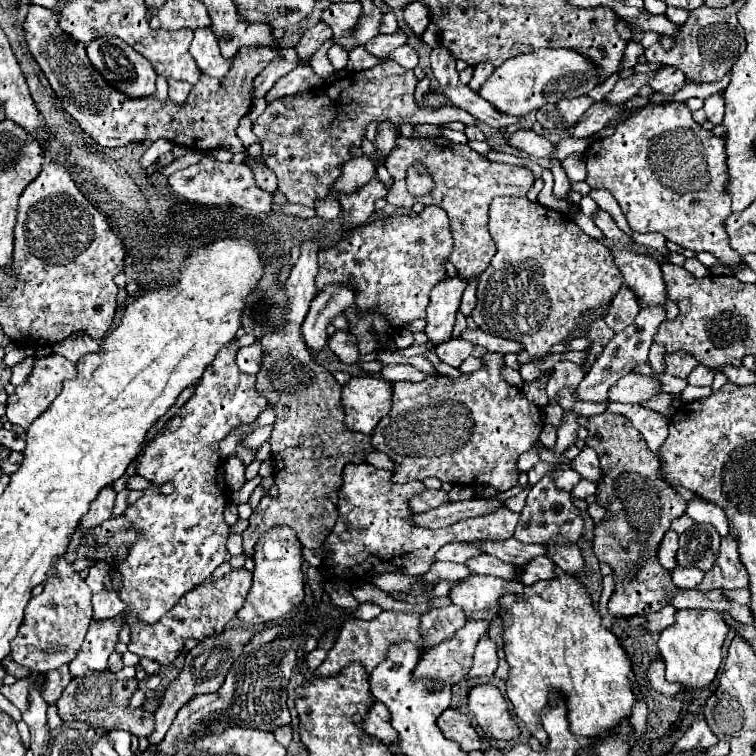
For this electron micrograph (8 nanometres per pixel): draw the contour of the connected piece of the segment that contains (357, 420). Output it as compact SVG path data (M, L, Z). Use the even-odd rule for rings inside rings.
M354 376L342 386L344 424L362 434L370 434L374 426L390 412L392 388L376 376Z

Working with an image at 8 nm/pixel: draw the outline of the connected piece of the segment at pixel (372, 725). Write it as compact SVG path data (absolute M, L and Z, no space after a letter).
M376 702L370 708L370 712L368 712L366 720L364 720L364 732L368 732L370 736L378 738L386 746L390 746L390 744L394 744L398 740L398 734L390 724L390 712L380 702Z

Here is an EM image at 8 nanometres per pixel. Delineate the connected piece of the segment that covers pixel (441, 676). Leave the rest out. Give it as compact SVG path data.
M468 620L466 626L460 628L452 638L440 642L422 656L414 676L430 678L432 682L436 680L442 684L458 684L472 668L474 648L486 636L486 632L486 620Z

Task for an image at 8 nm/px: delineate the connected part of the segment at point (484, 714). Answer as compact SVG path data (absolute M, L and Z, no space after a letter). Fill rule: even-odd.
M478 684L470 690L468 710L476 718L476 724L492 740L512 740L520 734L508 702L492 684Z

